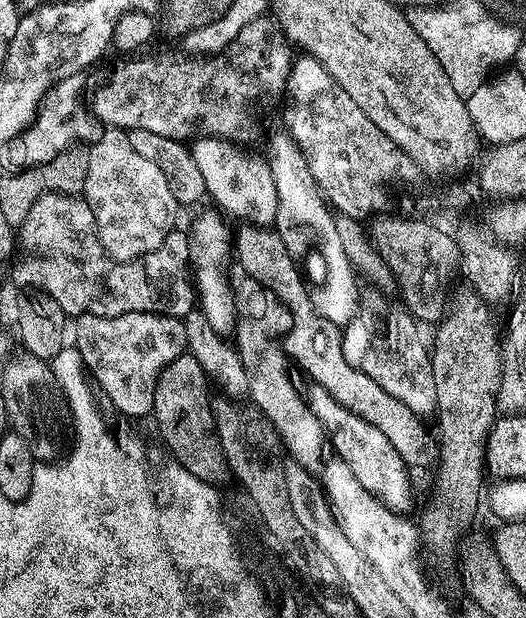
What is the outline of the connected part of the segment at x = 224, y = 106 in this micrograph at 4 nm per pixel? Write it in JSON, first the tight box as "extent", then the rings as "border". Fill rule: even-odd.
{"extent":[90,17,294,145],"border":[[[261,17],[245,23],[240,28],[238,37],[232,39],[232,43],[224,51],[221,51],[219,55],[209,55],[207,57],[188,57],[183,61],[185,63],[168,63],[161,71],[143,71],[140,67],[128,67],[125,71],[116,71],[100,88],[96,91],[96,96],[91,96],[90,110],[101,123],[107,125],[112,129],[123,129],[129,133],[136,130],[145,130],[151,133],[158,133],[159,136],[177,139],[181,141],[188,141],[193,138],[192,134],[196,130],[205,131],[205,136],[215,137],[218,139],[227,139],[236,145],[246,145],[244,143],[256,143],[260,139],[260,134],[263,133],[264,127],[260,122],[264,119],[264,114],[267,111],[272,111],[280,103],[280,98],[285,98],[288,89],[288,73],[292,69],[294,62],[294,54],[292,55],[293,48],[290,46],[288,36],[284,34],[280,29],[280,24],[275,18]]]}

